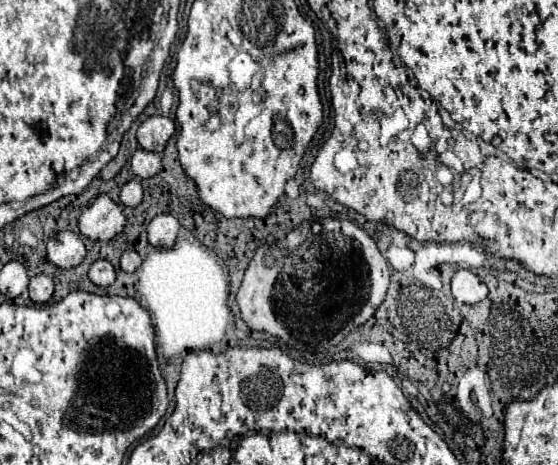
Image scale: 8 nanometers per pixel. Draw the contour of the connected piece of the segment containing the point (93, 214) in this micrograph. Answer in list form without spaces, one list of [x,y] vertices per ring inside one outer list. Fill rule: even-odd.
[[[99,195],[79,217],[79,229],[93,241],[109,241],[121,233],[125,217],[121,205],[113,203],[107,195]]]

